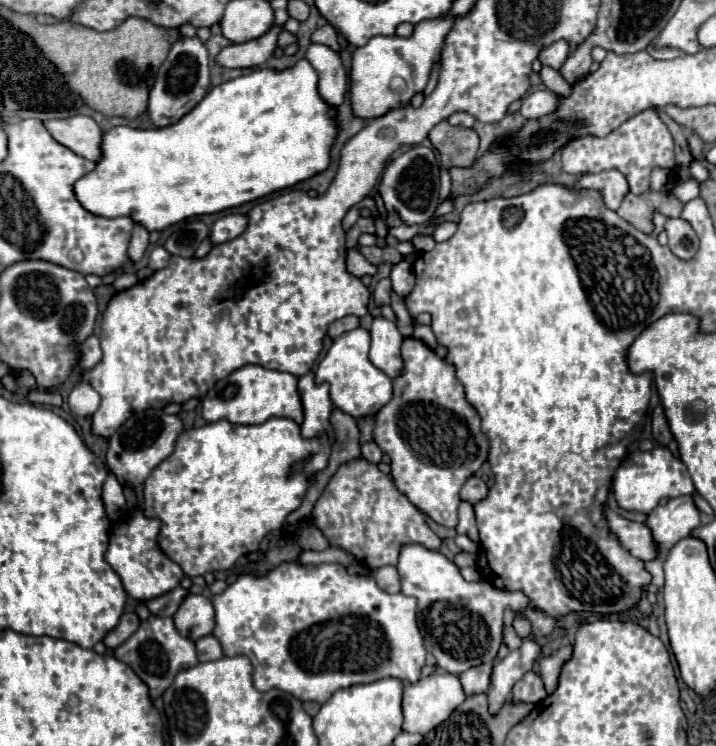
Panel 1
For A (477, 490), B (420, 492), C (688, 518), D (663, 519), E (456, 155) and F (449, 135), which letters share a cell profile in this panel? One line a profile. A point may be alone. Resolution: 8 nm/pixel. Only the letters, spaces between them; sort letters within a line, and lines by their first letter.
A
B
C D
E F

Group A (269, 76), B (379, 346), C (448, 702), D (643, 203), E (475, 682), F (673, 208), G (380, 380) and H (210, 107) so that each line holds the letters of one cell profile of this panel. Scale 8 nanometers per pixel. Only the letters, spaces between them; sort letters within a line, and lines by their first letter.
A H
B
C
D F
E
G

